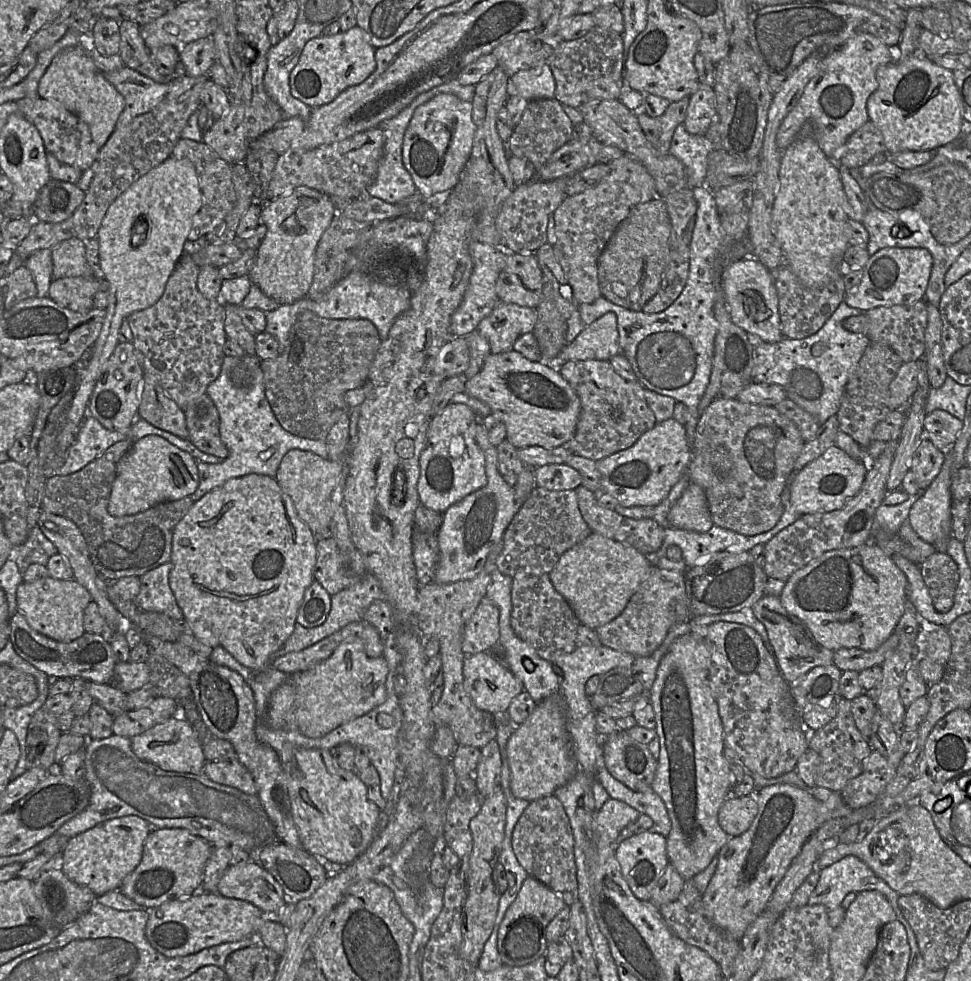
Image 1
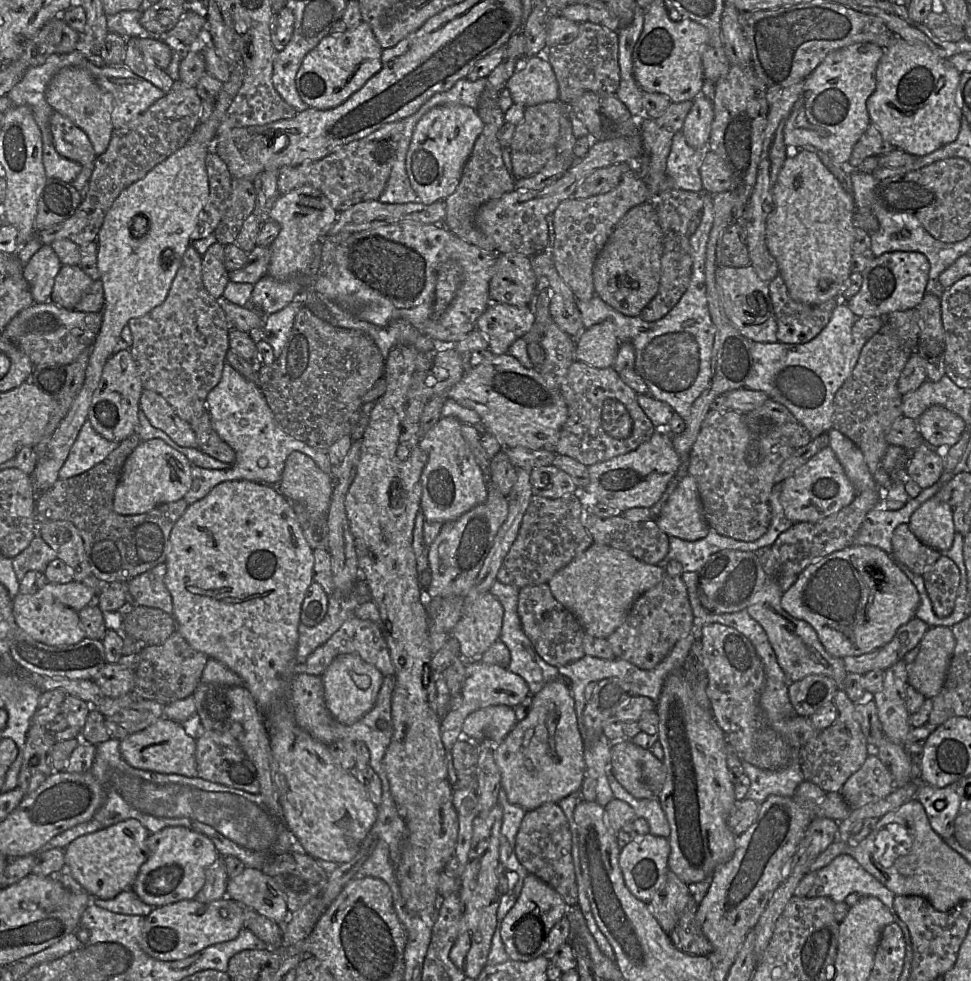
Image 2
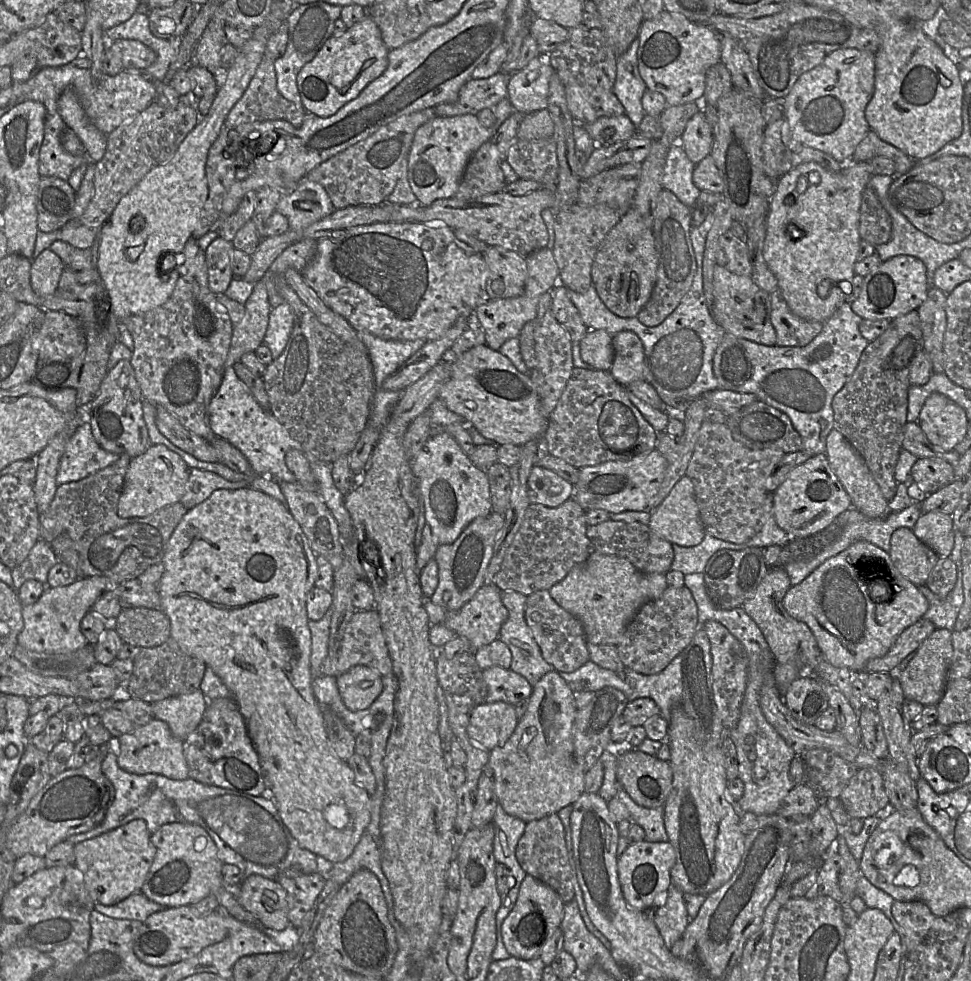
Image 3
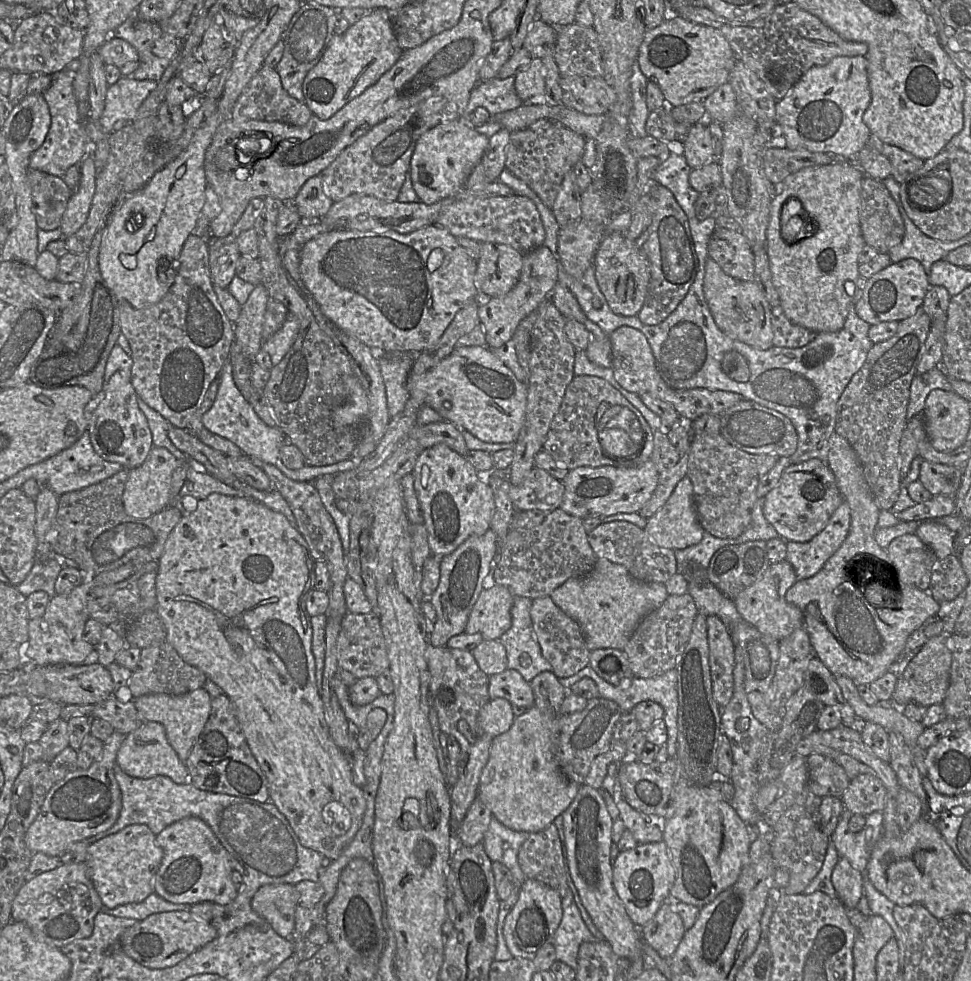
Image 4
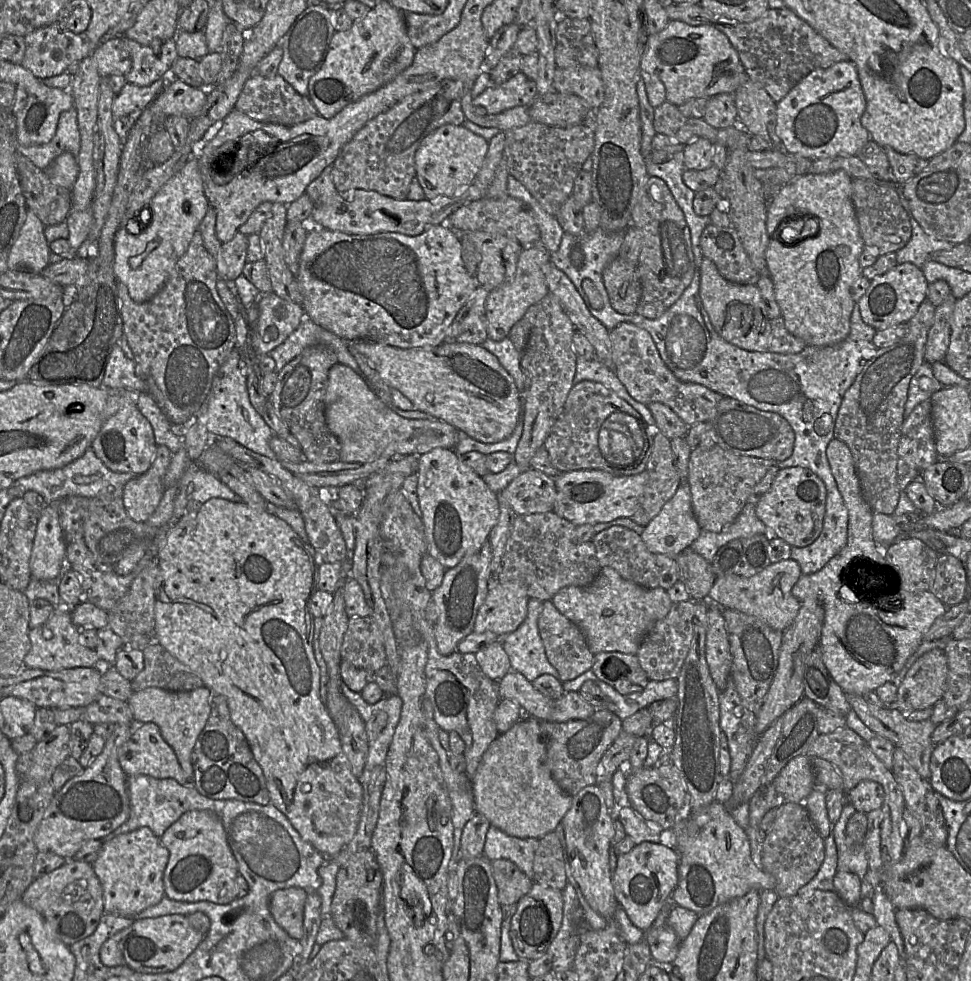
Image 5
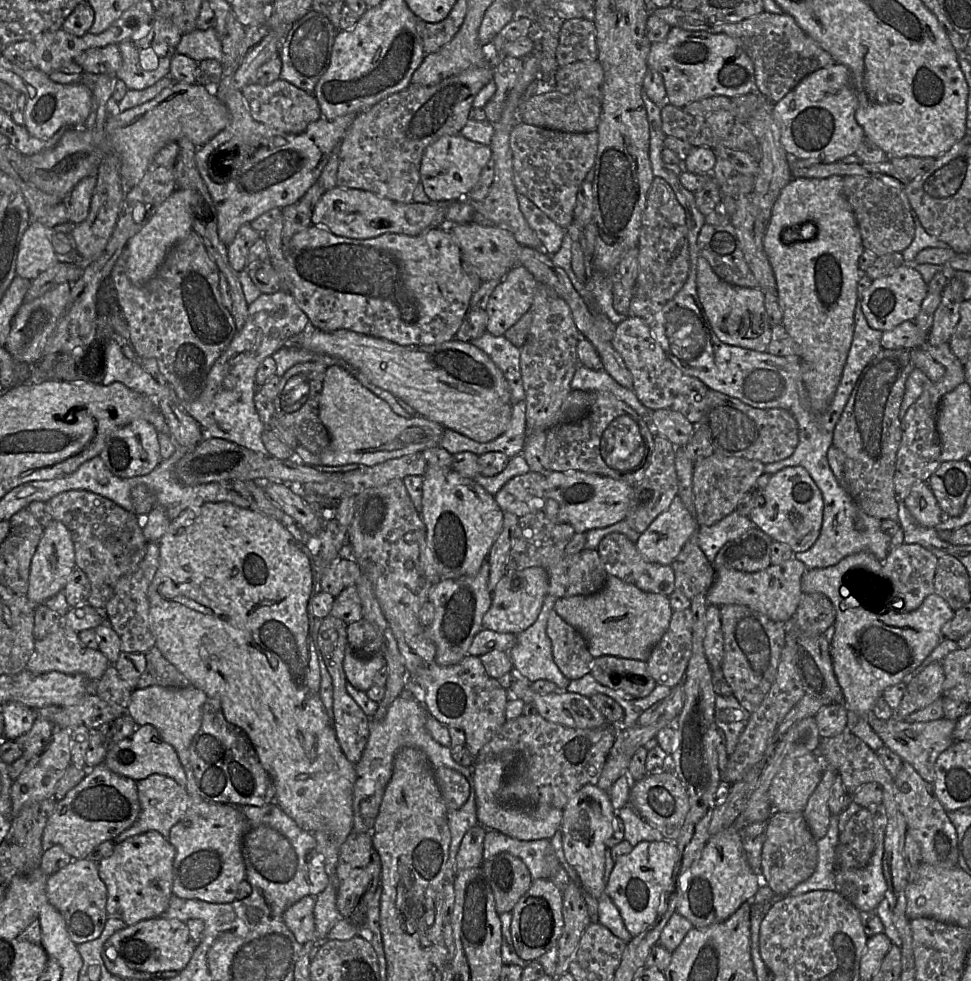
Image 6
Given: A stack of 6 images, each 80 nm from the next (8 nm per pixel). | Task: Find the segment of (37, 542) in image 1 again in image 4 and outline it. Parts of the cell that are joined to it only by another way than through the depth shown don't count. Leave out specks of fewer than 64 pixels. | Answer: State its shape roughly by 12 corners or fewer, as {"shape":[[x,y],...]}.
{"shape":[[61,557],[36,560],[16,588],[26,597],[44,591],[57,594]]}

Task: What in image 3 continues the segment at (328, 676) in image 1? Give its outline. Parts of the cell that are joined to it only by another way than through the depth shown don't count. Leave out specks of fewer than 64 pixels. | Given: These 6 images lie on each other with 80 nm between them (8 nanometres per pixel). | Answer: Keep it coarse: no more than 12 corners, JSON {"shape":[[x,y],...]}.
{"shape":[[356,665],[336,677],[351,711],[369,708],[383,690],[382,675]]}

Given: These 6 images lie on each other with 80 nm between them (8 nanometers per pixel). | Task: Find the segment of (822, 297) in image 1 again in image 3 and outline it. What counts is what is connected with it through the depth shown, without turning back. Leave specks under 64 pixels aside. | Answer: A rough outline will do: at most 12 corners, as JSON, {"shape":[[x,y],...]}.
{"shape":[[779,287],[770,293],[776,345],[807,345],[822,322],[796,316]]}

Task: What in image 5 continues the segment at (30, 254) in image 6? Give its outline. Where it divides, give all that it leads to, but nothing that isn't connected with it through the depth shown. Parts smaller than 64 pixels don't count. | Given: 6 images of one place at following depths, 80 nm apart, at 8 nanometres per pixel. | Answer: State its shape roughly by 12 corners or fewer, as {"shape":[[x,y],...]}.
{"shape":[[37,215],[25,222],[8,256],[9,269],[42,273],[51,250]]}

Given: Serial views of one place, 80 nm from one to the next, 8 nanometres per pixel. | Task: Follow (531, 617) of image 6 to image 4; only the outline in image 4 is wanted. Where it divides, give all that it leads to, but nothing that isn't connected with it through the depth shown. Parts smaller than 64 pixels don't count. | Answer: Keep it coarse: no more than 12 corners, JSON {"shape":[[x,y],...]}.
{"shape":[[483,589],[464,633],[498,640],[512,625],[514,597]]}

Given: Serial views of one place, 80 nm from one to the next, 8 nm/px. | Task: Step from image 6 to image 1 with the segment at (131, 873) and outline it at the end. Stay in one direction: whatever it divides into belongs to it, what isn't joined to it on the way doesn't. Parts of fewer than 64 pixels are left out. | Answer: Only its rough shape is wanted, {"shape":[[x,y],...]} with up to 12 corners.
{"shape":[[134,815],[71,837],[58,865],[97,896],[138,866],[150,824]]}

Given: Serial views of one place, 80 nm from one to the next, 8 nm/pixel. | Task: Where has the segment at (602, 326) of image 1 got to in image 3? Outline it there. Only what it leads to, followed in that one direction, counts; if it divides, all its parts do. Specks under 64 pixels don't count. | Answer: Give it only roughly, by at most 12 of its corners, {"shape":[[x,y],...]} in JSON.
{"shape":[[588,330],[579,345],[591,368],[611,369],[613,335]]}

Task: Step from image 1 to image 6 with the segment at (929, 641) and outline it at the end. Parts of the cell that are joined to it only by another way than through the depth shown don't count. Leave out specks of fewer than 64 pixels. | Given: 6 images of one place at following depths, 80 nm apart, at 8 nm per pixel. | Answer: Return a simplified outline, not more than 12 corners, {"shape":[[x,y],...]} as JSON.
{"shape":[[930,663],[906,685],[895,717],[944,697],[942,663]]}

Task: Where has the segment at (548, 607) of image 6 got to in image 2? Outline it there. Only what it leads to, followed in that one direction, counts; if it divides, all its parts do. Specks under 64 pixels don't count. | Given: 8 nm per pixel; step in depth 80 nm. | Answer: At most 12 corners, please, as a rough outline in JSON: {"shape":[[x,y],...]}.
{"shape":[[495,580],[489,590],[502,604],[499,640],[509,649],[508,670],[530,695],[561,679],[523,631],[519,588]]}

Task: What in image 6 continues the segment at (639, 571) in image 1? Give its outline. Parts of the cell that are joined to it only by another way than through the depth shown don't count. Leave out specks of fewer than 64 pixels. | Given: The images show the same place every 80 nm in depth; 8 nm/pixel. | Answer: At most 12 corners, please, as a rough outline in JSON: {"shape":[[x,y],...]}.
{"shape":[[614,575],[554,610],[594,658],[644,662],[667,631],[668,597]]}

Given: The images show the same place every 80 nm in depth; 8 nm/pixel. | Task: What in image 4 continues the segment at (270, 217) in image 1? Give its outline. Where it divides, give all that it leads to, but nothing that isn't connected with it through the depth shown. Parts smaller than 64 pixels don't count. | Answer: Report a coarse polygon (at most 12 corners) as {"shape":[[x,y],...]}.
{"shape":[[321,175],[293,200],[302,219],[320,220],[333,203]]}

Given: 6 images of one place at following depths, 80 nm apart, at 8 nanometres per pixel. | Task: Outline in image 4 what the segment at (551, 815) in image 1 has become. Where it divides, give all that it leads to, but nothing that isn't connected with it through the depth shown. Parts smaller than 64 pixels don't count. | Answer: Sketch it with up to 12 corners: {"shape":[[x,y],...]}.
{"shape":[[554,822],[529,834],[518,863],[526,878],[562,898],[567,883],[563,845]]}

